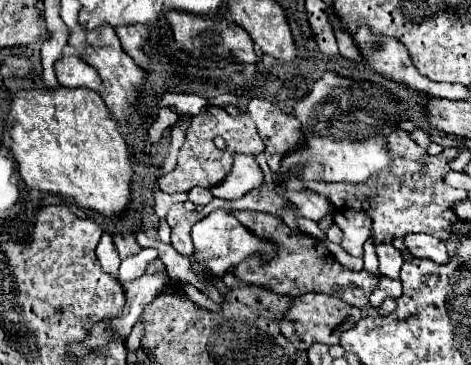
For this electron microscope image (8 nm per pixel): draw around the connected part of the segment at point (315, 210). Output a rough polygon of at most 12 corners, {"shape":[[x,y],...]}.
{"shape":[[289,193],[283,197],[301,217],[321,221],[335,215],[319,193]]}

